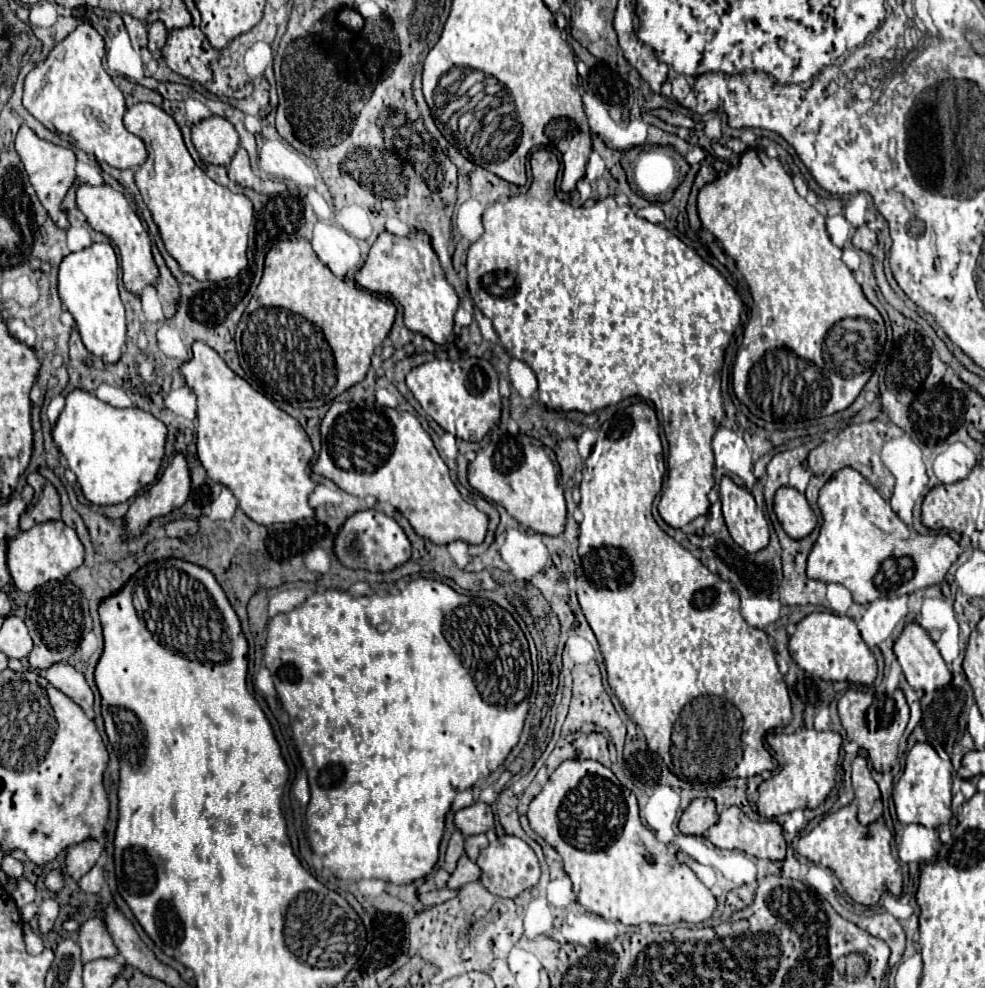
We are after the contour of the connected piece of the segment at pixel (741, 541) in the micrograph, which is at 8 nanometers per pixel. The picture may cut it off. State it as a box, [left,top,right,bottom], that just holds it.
[719,476,770,552]

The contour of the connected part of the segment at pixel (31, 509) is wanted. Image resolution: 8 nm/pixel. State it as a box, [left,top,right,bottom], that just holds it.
[20,472,60,530]

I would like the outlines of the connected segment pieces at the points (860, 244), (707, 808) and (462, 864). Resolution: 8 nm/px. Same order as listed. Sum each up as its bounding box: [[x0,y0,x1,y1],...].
[[852,226,876,252],[678,798,718,834],[448,854,480,890]]

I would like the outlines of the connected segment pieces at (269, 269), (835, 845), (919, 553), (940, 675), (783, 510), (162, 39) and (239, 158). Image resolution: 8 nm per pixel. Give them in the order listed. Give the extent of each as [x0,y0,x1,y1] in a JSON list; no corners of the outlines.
[[236,240,396,408],[798,800,902,906],[806,468,962,604],[894,624,952,692],[774,486,816,536],[148,22,168,52],[228,146,286,194]]

